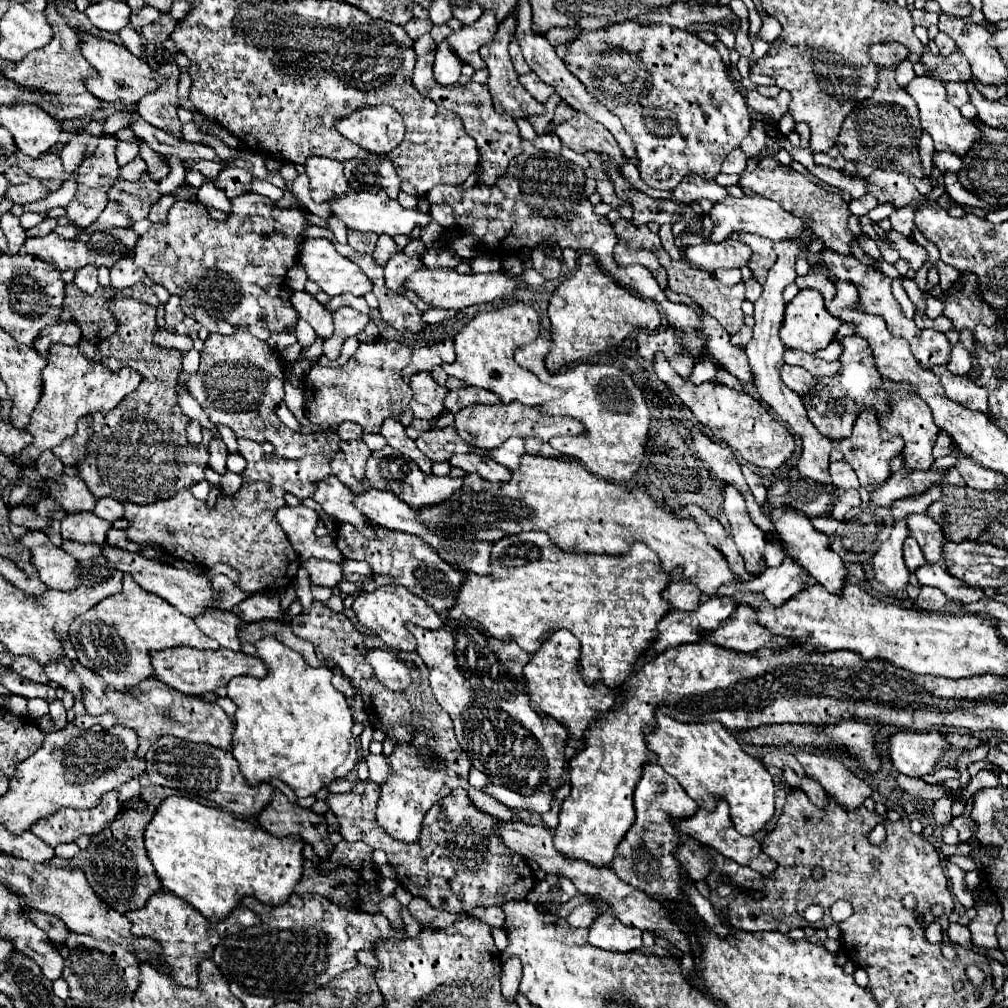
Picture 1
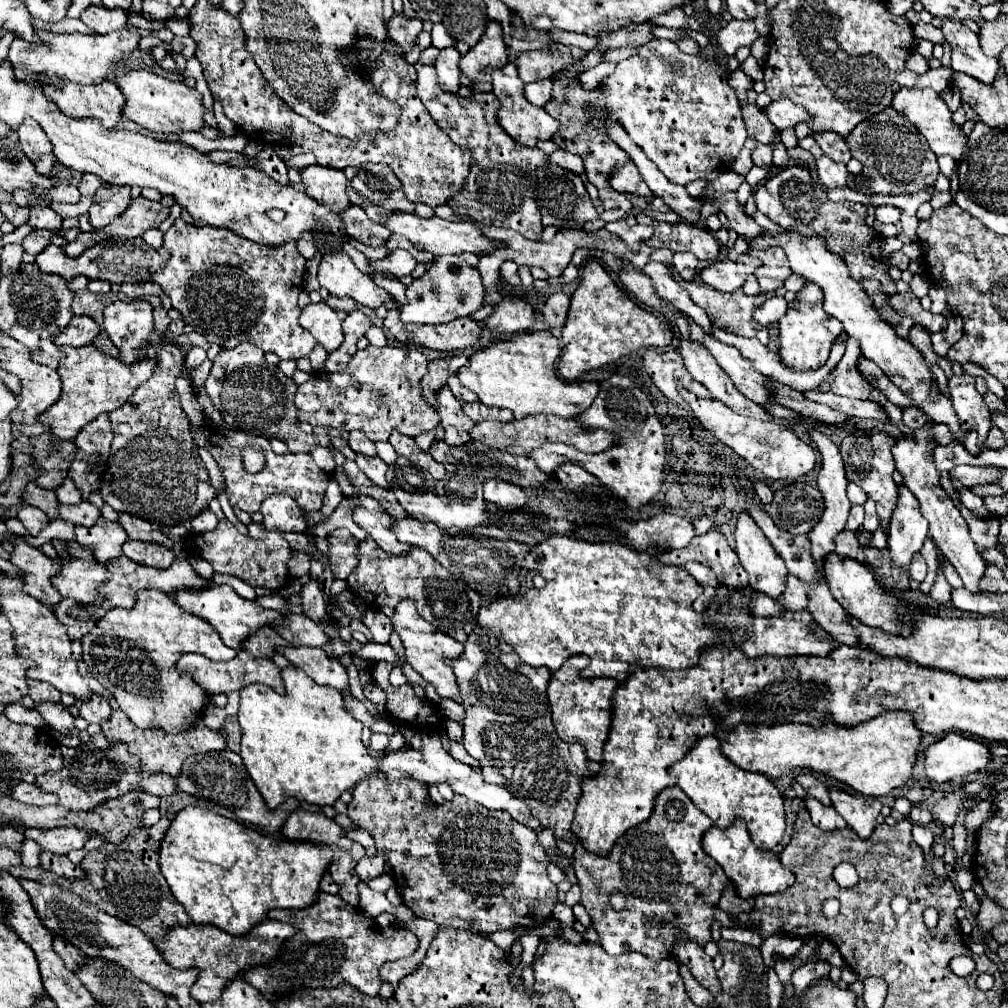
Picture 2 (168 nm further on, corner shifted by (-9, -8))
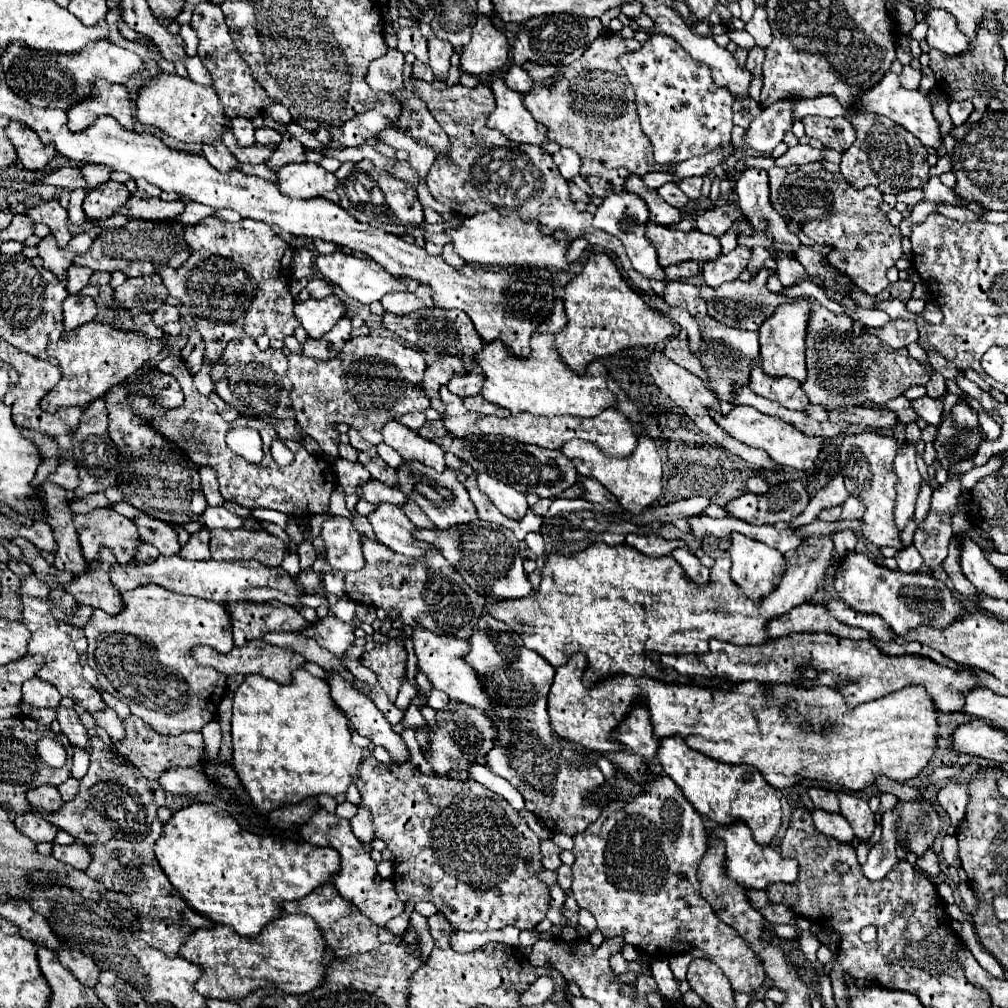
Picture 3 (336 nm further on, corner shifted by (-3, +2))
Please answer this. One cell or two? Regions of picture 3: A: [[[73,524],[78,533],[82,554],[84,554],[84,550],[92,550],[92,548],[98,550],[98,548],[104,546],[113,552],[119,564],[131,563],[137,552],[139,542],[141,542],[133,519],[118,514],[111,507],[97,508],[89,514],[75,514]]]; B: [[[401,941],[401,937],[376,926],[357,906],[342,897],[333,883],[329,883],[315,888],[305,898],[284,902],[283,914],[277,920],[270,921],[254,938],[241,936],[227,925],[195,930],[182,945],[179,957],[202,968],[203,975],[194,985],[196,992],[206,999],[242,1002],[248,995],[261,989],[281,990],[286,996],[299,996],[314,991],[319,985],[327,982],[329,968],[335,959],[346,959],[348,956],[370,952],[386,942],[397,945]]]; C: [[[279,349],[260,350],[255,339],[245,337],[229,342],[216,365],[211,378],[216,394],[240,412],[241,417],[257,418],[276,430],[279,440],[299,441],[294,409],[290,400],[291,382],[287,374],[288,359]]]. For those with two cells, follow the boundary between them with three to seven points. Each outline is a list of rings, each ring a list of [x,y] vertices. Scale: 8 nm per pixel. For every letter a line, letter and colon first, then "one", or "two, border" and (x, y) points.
A: one
B: two, border (283, 913), (306, 913), (322, 934), (326, 944), (324, 952), (334, 959)
C: one

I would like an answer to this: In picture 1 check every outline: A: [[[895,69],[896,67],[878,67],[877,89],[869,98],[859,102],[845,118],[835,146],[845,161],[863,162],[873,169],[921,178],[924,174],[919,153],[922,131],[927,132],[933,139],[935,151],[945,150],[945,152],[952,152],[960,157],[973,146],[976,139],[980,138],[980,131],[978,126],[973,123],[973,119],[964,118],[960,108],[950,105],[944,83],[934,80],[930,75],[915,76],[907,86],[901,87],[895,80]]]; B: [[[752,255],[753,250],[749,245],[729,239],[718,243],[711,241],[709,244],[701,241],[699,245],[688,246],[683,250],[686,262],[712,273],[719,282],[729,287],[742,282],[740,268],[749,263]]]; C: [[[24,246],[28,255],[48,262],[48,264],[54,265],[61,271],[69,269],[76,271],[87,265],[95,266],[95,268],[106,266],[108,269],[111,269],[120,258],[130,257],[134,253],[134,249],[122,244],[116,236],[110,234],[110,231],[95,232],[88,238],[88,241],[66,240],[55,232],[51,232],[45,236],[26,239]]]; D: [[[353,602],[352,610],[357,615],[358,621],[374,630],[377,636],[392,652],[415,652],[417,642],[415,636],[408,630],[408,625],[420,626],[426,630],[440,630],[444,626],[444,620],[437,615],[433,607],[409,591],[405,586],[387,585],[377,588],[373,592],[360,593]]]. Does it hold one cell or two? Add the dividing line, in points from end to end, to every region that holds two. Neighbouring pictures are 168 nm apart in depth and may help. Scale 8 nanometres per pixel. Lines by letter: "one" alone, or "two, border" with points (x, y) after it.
A: two, border (901, 88), (914, 102), (918, 110), (919, 125), (922, 130)
B: two, border (739, 269), (720, 268), (712, 273)
C: one
D: one

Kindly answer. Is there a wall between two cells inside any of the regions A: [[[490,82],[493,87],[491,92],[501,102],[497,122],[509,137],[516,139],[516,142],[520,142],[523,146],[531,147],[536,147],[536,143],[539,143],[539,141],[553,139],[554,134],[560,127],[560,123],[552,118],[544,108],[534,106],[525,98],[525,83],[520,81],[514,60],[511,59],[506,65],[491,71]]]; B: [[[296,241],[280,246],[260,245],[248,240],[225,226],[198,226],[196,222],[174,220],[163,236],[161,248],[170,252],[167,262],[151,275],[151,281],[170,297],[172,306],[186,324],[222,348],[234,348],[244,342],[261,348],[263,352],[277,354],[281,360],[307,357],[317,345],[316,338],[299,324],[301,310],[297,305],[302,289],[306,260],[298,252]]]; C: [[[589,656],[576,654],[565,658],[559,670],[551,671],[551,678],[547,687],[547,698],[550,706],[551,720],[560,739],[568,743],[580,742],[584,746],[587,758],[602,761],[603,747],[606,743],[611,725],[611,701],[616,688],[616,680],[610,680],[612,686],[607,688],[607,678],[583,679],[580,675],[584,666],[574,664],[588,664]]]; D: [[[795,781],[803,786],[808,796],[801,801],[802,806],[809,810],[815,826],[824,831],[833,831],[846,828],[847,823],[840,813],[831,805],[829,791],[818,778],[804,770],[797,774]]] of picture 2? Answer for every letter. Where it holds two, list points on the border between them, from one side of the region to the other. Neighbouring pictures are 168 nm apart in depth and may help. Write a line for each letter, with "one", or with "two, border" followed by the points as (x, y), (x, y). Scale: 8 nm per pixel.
A: one
B: one
C: one
D: two, border (808, 795), (811, 794), (817, 800), (830, 805)

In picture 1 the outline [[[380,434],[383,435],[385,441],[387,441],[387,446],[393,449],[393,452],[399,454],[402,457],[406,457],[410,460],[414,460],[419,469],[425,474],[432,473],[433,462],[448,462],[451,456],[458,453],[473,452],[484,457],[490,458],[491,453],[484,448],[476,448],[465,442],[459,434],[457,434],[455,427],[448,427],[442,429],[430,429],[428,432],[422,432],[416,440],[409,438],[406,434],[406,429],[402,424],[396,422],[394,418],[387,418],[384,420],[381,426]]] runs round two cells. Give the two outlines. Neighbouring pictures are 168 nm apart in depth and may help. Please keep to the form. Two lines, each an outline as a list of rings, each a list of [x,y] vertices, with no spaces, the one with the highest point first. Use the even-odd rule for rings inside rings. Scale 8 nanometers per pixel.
[[[387,418],[381,426],[380,434],[383,435],[385,441],[387,441],[387,446],[392,448],[393,452],[414,460],[419,469],[425,474],[432,473],[433,461],[419,450],[413,439],[407,436],[406,429],[402,424],[396,422],[394,418]]]
[[[455,427],[430,429],[428,432],[422,432],[414,441],[419,450],[433,462],[448,462],[451,456],[466,452],[473,452],[487,458],[491,457],[491,453],[487,449],[476,448],[465,442],[457,434]]]

